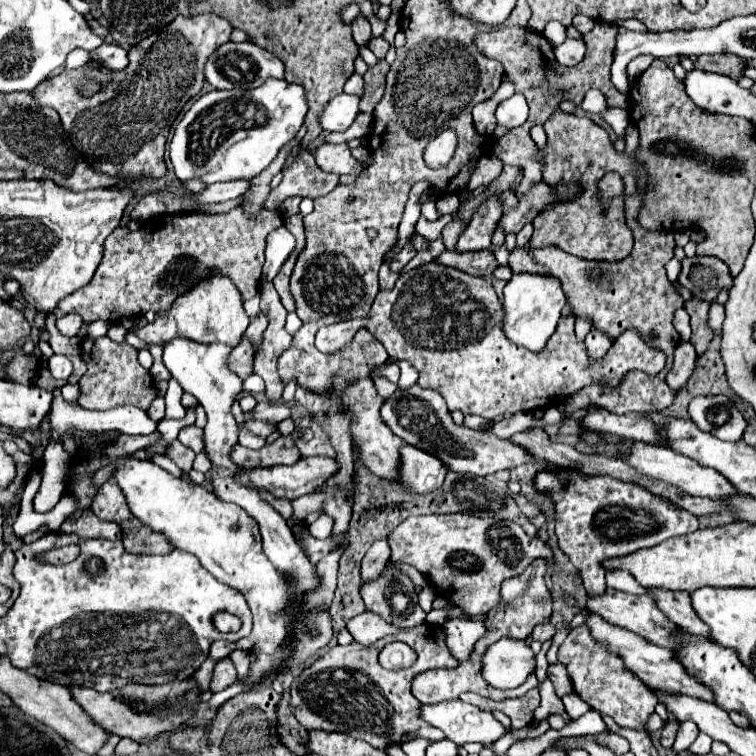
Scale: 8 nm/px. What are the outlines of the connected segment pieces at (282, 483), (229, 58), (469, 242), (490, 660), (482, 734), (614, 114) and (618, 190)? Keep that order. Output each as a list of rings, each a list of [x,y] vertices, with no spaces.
[[[326,456],[300,458],[292,466],[274,466],[260,470],[242,470],[240,480],[252,484],[258,490],[268,490],[278,498],[296,500],[304,494],[314,492],[318,486],[324,486],[328,478],[338,472],[338,462]]]
[[[226,42],[214,50],[214,54],[208,58],[204,66],[204,78],[216,88],[216,90],[230,90],[230,88],[244,88],[252,90],[264,84],[266,78],[284,78],[284,64],[270,54],[268,50],[252,44],[252,42]]]
[[[498,196],[488,198],[476,214],[472,216],[470,224],[464,228],[464,232],[458,238],[456,250],[458,252],[472,252],[472,250],[486,250],[492,244],[492,234],[500,222],[502,208],[498,202]]]
[[[504,636],[496,644],[488,646],[482,656],[484,680],[500,690],[518,688],[530,674],[536,672],[536,654],[518,638]]]
[[[446,700],[438,704],[422,704],[420,718],[442,730],[446,738],[458,746],[466,742],[492,744],[506,734],[504,726],[490,714],[462,700]]]
[[[610,108],[610,110],[606,110],[602,116],[604,116],[604,120],[612,126],[612,130],[616,132],[616,136],[624,140],[624,138],[626,138],[626,126],[630,124],[630,120],[628,120],[628,110]]]
[[[610,172],[606,174],[602,180],[600,180],[600,200],[606,202],[614,196],[620,196],[622,194],[622,180],[618,174]]]

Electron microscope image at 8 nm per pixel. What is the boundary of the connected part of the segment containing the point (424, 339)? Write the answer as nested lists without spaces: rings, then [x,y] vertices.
[[[438,262],[422,264],[414,270],[404,272],[394,288],[380,290],[374,298],[370,314],[362,318],[362,326],[374,334],[378,342],[386,348],[392,358],[410,360],[418,366],[420,380],[424,388],[440,392],[448,404],[448,410],[460,410],[464,414],[478,414],[486,420],[494,420],[500,414],[512,414],[518,410],[542,410],[564,402],[578,390],[590,384],[602,384],[608,388],[620,386],[622,378],[630,370],[642,370],[646,374],[658,374],[666,366],[666,356],[660,348],[646,344],[638,330],[622,332],[612,348],[600,360],[590,360],[586,346],[574,334],[574,318],[562,316],[556,332],[550,336],[548,344],[540,352],[530,352],[524,346],[510,342],[502,328],[504,306],[498,300],[496,290],[488,278],[470,276],[462,270],[442,266]]]

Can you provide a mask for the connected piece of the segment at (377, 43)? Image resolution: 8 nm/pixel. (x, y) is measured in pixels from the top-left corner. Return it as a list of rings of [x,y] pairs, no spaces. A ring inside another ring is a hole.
[[[372,38],[372,42],[368,44],[368,48],[382,60],[384,56],[386,56],[386,52],[388,52],[388,48],[390,48],[390,44],[384,40],[384,38]]]

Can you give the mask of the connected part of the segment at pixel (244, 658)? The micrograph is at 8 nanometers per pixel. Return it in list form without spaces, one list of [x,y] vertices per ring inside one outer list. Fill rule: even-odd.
[[[234,650],[232,654],[230,654],[230,660],[234,662],[234,666],[236,666],[236,670],[238,670],[238,678],[240,680],[244,680],[248,674],[250,674],[250,654],[248,652],[244,652],[244,650]]]

